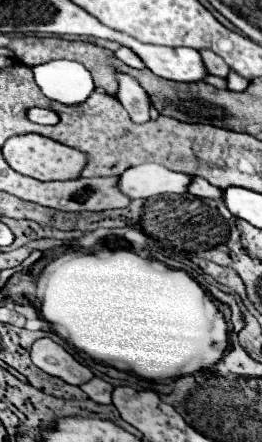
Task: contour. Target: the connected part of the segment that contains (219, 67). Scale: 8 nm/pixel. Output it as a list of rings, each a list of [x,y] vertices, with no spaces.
[[[201,52],[201,56],[203,56],[203,62],[205,62],[209,74],[227,78],[227,74],[229,74],[229,66],[227,66],[219,56],[215,56],[215,54],[211,54],[211,52]]]

